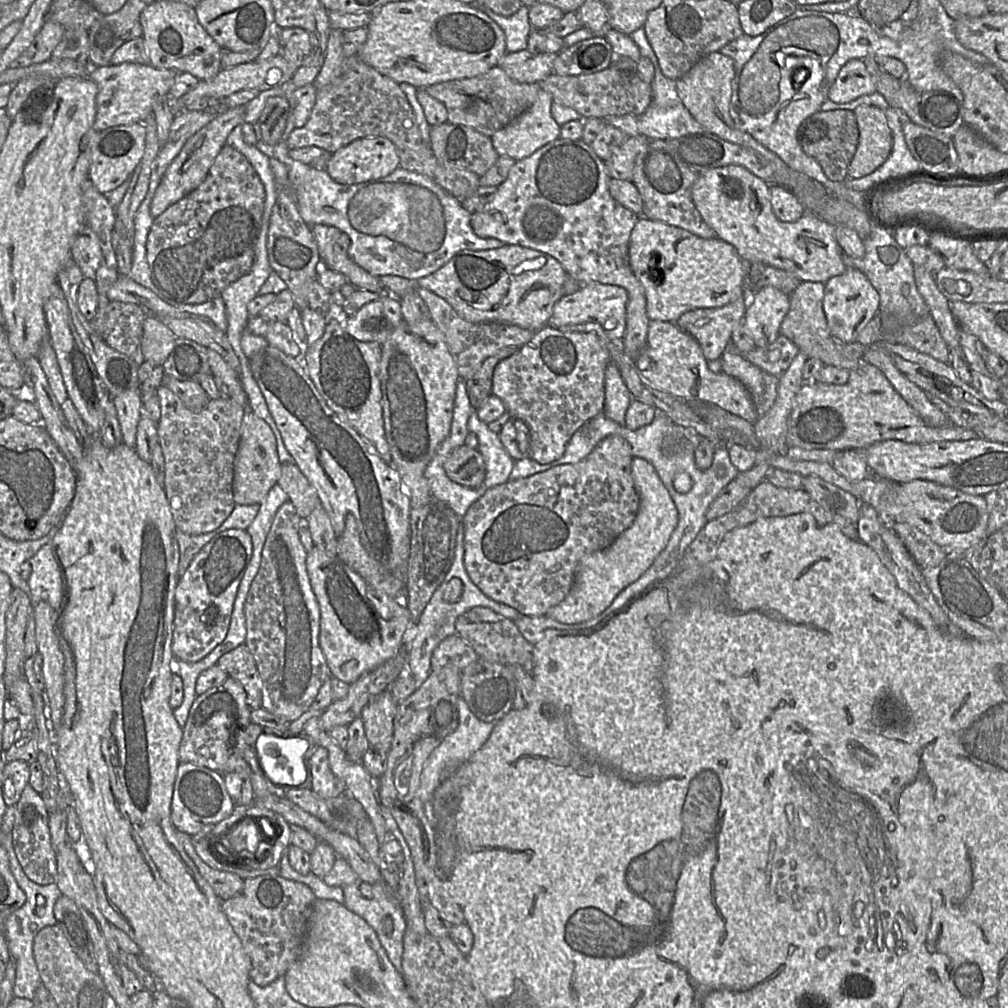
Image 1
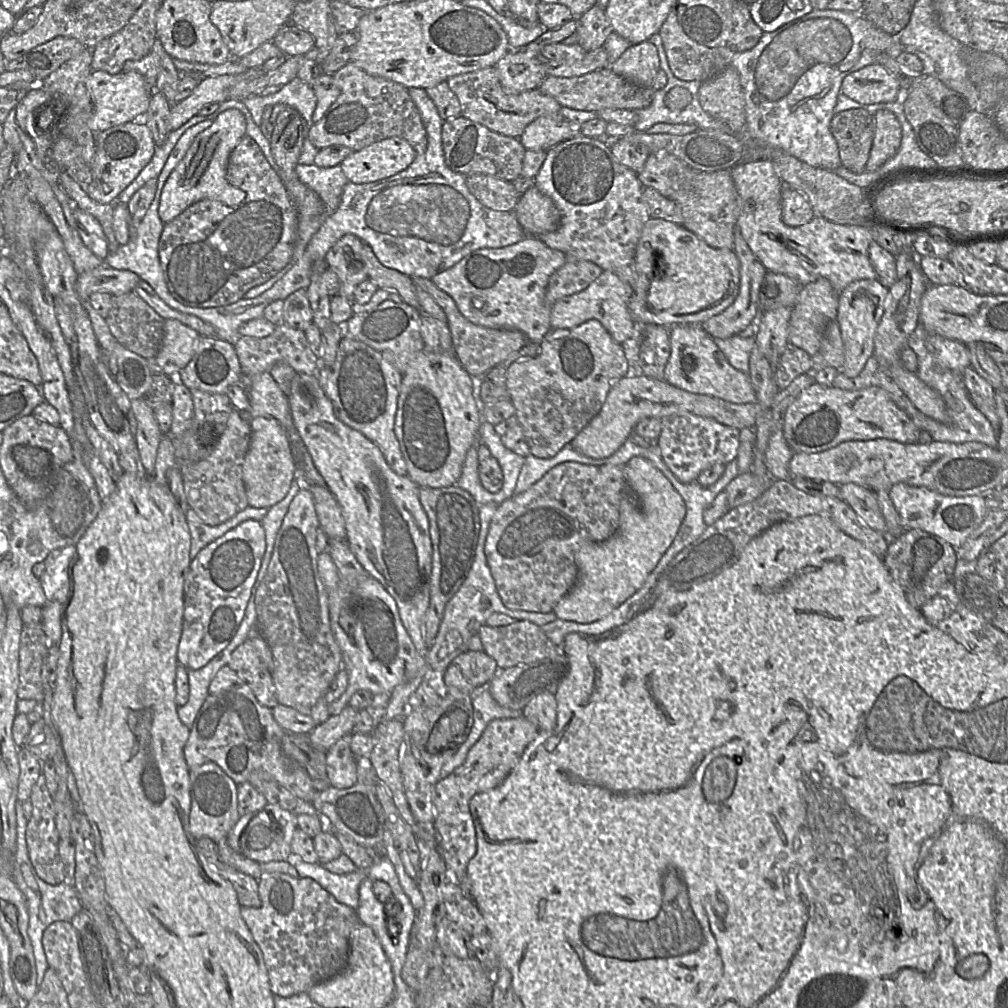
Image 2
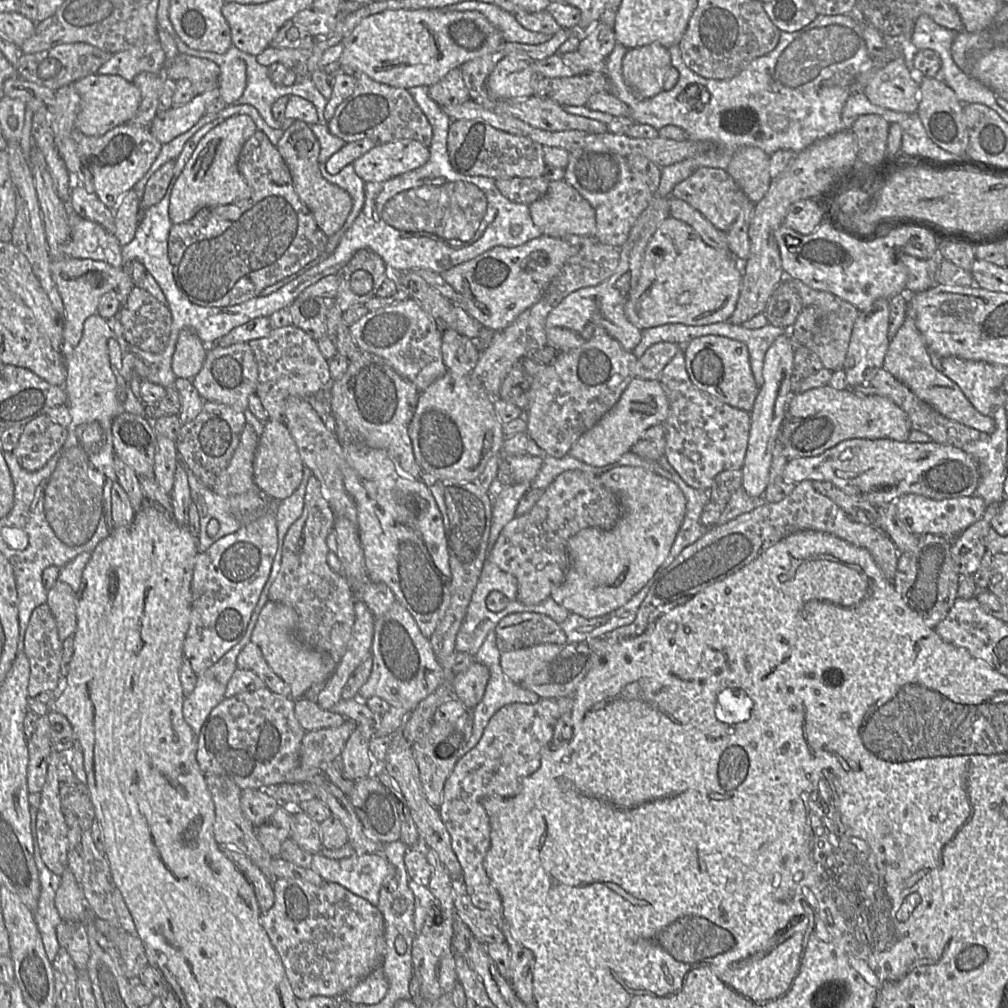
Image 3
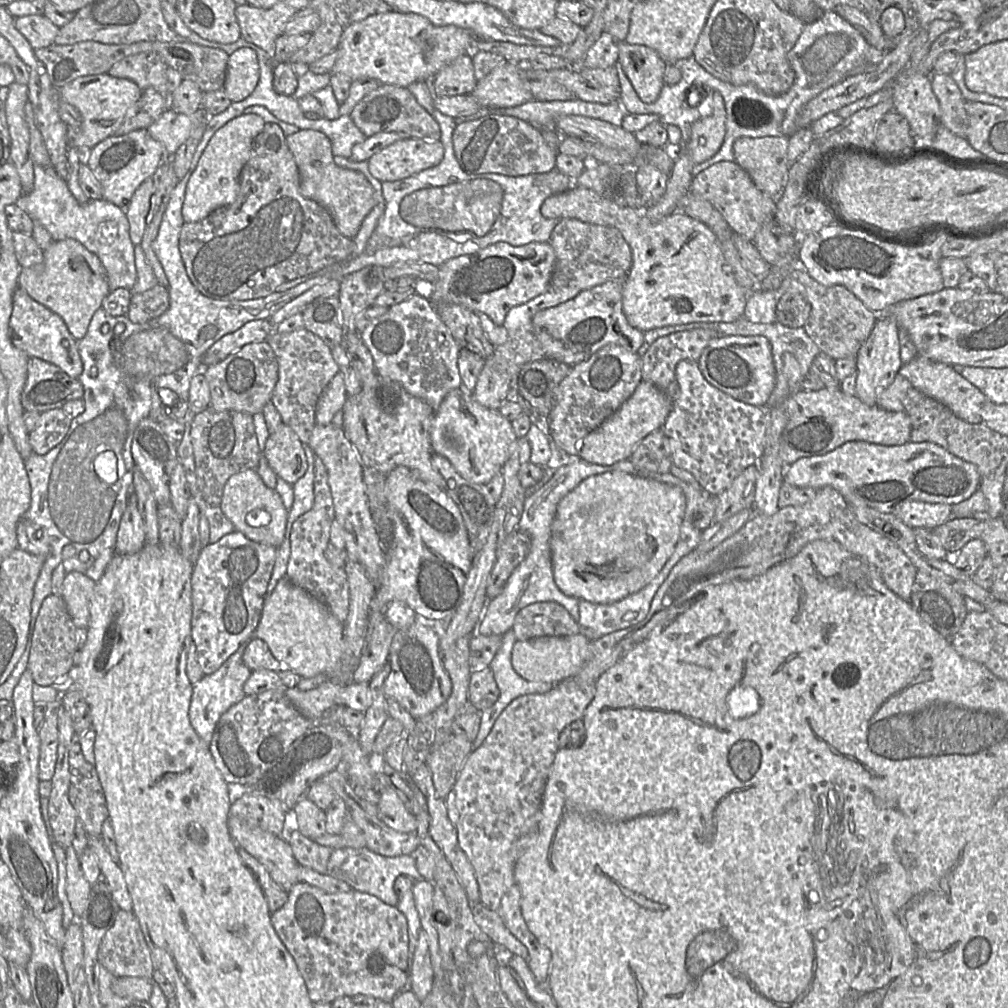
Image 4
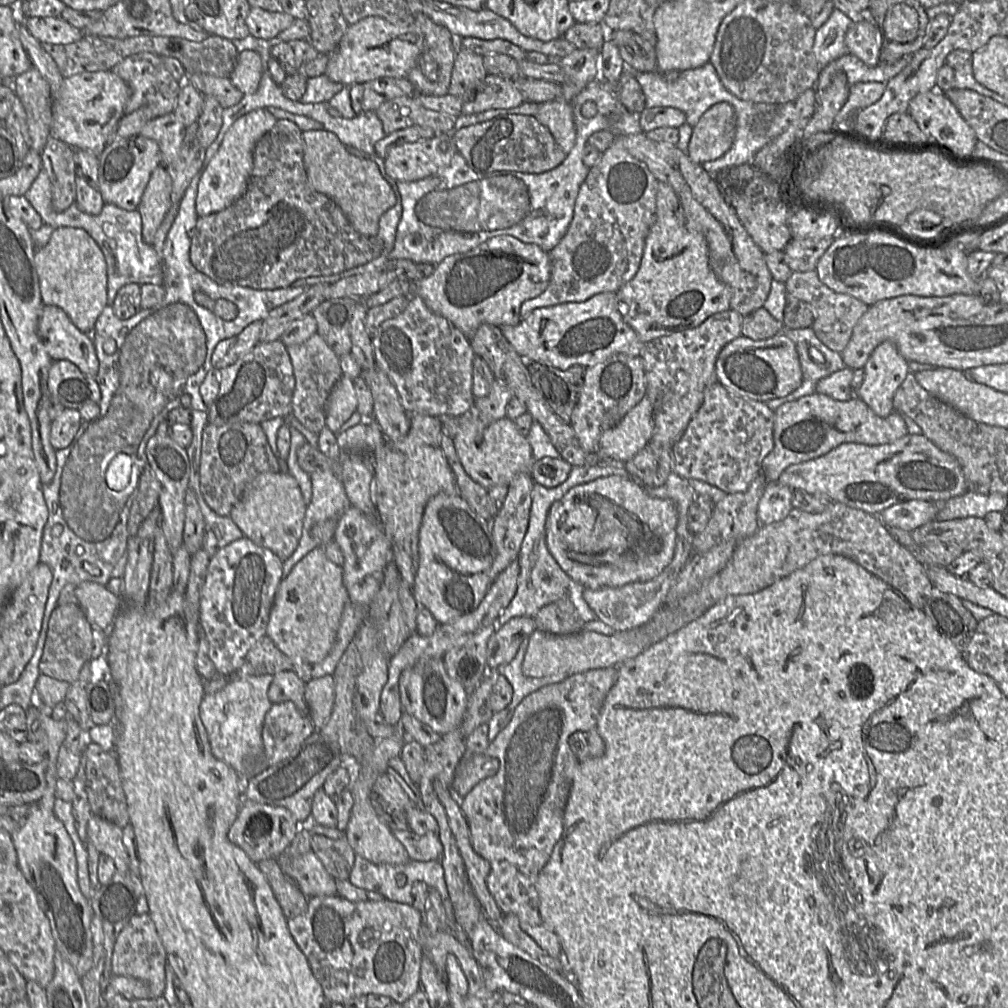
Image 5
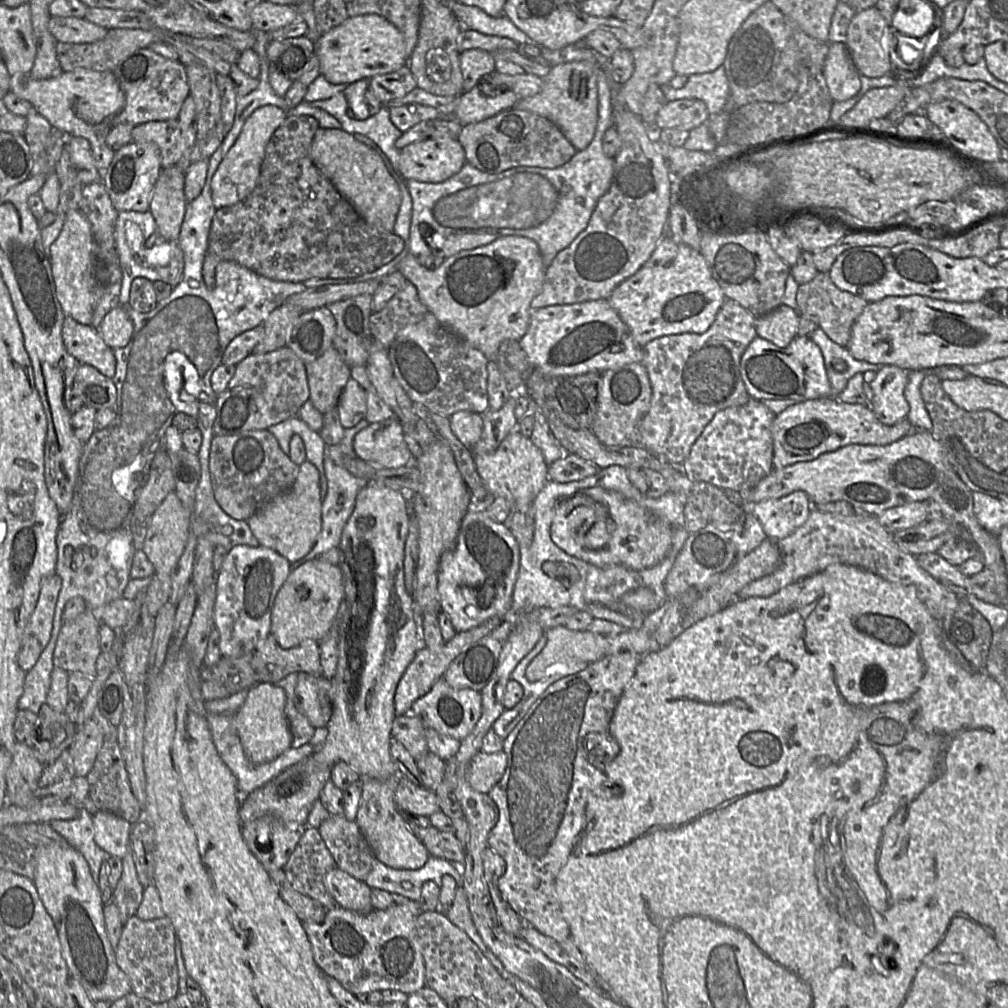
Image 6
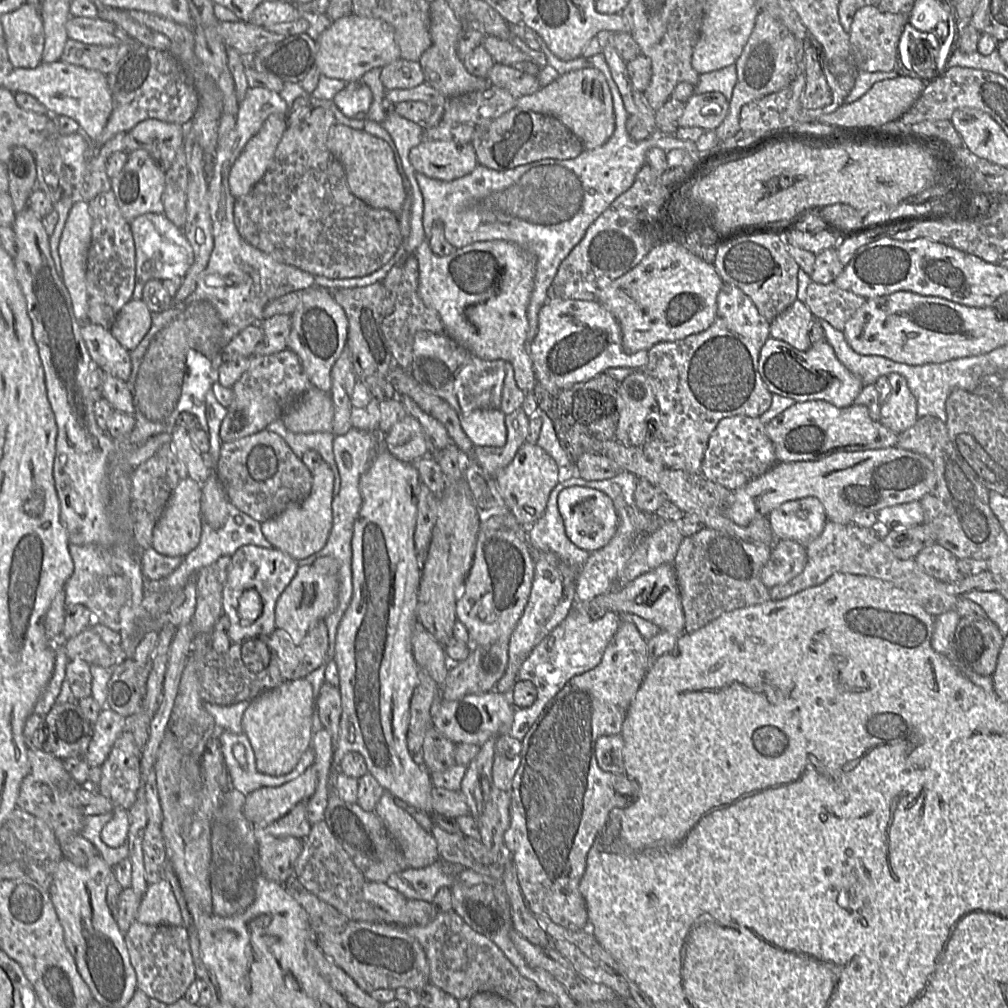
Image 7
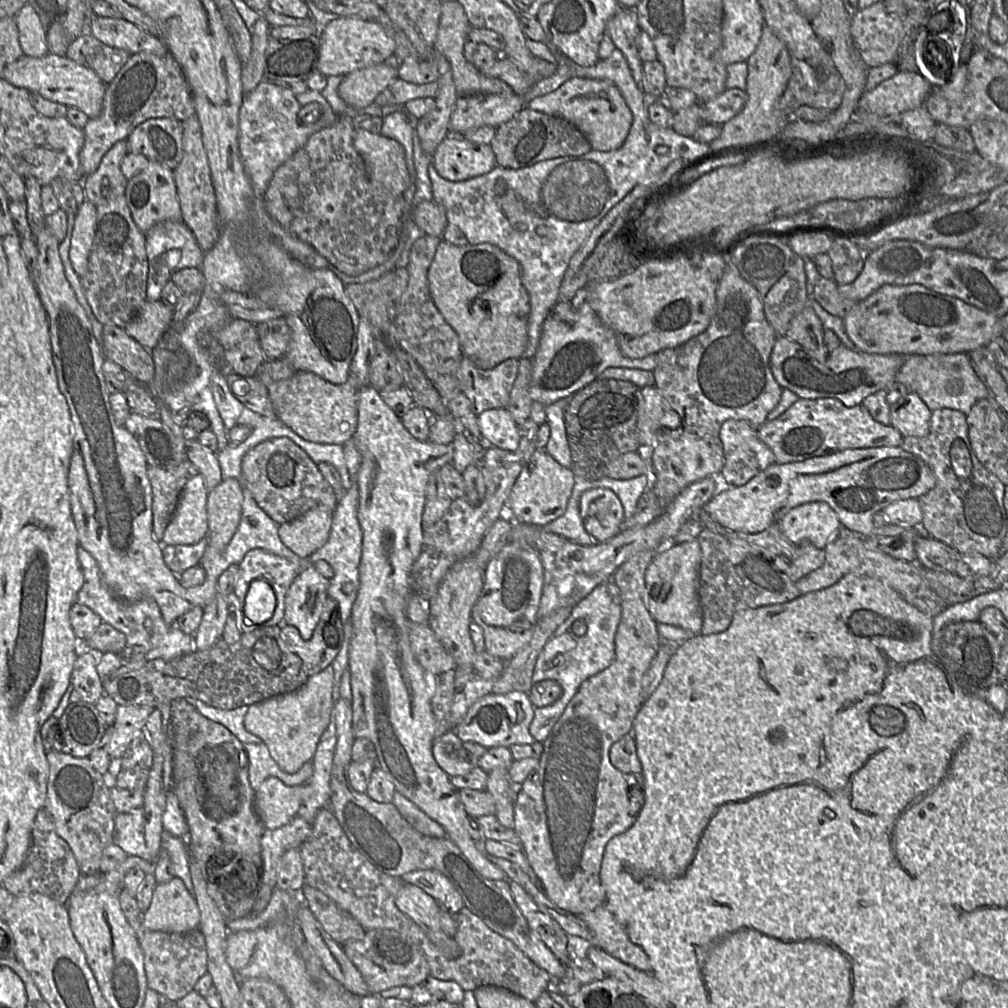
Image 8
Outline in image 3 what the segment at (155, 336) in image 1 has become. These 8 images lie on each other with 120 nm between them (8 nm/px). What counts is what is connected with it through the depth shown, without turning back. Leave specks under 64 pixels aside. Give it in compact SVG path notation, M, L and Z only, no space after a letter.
M189 328L180 331L171 367L177 378L192 379L202 368L207 345Z

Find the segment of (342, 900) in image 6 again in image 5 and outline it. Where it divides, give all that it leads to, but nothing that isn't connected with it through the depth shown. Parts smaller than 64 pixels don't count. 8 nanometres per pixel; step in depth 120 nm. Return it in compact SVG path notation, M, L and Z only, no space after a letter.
M286 851L277 860L285 874L304 895L337 896L337 880L326 871L313 852L310 851L293 859L285 857L285 854Z

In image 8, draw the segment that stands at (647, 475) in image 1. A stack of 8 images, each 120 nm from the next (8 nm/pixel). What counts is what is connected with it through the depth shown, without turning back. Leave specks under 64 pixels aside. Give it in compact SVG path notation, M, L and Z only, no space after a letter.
M609 489L583 492L579 499L579 513L586 532L598 543L611 539L625 526L621 501Z

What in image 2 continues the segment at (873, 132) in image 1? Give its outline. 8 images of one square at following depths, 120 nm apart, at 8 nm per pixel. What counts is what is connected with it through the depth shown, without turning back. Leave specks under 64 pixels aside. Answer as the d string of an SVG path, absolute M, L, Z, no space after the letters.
M879 110L873 117L874 137L865 172L873 172L889 161L896 154L902 137L901 124L893 113Z

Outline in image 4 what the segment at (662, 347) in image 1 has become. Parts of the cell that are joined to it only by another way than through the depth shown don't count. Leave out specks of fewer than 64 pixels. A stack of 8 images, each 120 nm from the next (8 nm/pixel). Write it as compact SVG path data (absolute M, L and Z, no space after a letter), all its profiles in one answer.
M726 336L713 339L697 365L706 381L732 398L766 407L776 385L776 368L771 344L763 336Z

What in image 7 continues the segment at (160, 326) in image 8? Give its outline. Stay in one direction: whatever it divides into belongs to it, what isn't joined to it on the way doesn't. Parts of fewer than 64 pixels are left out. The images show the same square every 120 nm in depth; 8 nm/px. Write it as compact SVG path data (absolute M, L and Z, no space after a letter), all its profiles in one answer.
M141 299L131 300L121 308L109 330L125 349L131 351L149 332L152 314Z

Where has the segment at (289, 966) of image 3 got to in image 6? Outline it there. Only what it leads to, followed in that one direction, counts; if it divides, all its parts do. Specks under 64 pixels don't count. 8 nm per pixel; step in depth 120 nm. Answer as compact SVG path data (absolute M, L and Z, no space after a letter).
M408 905L373 909L367 914L337 906L327 911L323 922L302 921L302 924L311 943L316 965L326 976L336 979L352 994L397 990L410 995L425 986L425 962L416 931L416 919L420 913L419 906L411 908Z

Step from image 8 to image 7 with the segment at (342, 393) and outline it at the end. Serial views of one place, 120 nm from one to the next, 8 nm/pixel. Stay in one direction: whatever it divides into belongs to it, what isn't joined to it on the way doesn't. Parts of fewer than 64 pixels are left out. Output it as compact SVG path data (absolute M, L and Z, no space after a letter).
M311 385L285 410L280 419L293 433L331 433L334 419L331 395Z

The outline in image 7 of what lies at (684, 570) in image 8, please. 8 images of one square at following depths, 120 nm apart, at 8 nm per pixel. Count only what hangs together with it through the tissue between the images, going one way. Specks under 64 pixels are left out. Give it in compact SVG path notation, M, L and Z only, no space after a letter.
M663 564L637 577L634 581L607 593L594 597L583 604L598 605L605 611L633 614L647 619L675 636L684 632L685 618L681 605L676 575L672 564Z

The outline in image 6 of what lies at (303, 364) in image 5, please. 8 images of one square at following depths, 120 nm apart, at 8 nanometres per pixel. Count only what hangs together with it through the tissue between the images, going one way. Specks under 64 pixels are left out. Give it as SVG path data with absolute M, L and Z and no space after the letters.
M331 347L316 360L305 364L309 386L309 402L322 415L336 408L347 384L350 367L338 351Z

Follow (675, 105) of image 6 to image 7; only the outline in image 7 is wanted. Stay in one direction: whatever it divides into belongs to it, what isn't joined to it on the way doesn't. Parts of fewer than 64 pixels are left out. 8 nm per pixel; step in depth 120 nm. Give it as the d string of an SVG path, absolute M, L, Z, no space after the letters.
M721 92L693 94L685 103L679 126L715 130L729 112L730 100Z

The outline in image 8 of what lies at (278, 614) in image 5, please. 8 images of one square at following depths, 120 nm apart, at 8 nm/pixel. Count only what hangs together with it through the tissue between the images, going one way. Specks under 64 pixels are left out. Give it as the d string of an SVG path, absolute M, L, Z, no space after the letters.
M315 567L301 569L285 598L283 624L295 626L303 639L311 638L328 597L329 579Z

